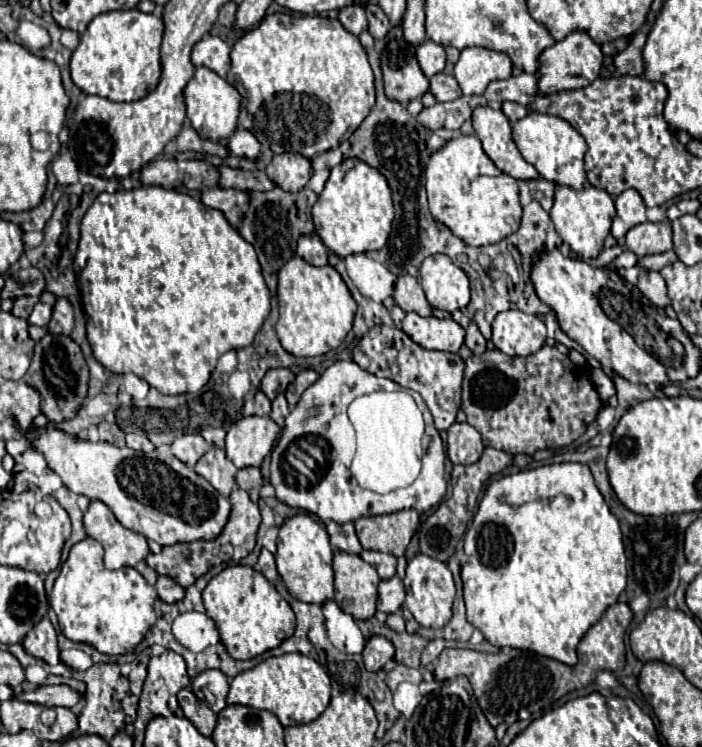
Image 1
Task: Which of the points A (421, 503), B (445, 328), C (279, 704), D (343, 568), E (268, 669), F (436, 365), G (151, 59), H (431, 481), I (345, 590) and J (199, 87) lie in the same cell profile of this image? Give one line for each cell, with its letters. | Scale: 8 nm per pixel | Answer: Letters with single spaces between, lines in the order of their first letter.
A H
B
C E
D I
F
G
J

